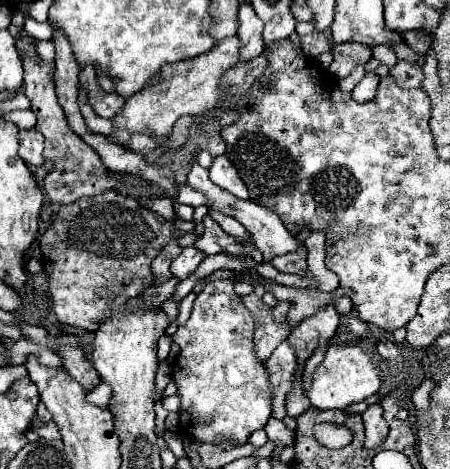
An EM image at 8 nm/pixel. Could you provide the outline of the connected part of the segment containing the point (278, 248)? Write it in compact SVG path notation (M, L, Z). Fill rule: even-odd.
M194 161L192 169L188 173L188 185L194 187L194 189L198 189L200 193L206 193L206 197L210 197L210 201L214 201L214 209L212 211L220 211L222 215L228 215L228 217L234 217L236 221L240 221L250 231L250 235L254 239L254 245L258 247L258 251L262 253L262 257L264 257L266 263L270 263L276 255L284 255L284 253L290 253L290 251L296 251L298 249L300 241L288 233L288 229L282 225L280 217L274 211L270 211L270 209L266 209L266 207L262 207L258 203L238 199L232 193L226 193L224 189L220 189L218 185L214 185L210 181L208 169L202 169L198 165L198 161Z

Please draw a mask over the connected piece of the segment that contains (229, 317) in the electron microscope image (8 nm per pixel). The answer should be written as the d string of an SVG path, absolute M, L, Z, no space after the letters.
M218 279L206 283L206 287L198 293L192 315L186 325L178 327L172 335L174 343L180 345L180 355L174 365L174 383L178 387L176 395L180 397L180 427L184 433L194 437L200 443L222 443L230 441L234 445L244 445L248 437L262 429L272 413L270 401L270 383L266 365L254 355L254 321L250 311L242 305L240 297L234 293L234 283L230 279Z

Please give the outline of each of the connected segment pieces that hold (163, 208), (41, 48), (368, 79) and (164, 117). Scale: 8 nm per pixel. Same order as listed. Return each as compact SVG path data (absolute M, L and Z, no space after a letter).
M164 197L164 199L156 199L154 203L152 201L148 201L148 199L144 199L144 201L140 201L144 207L148 207L148 209L152 209L152 211L156 211L156 213L160 213L164 219L168 219L168 221L172 221L174 219L174 203L168 199L168 197Z
M37 40L36 49L38 51L38 54L40 57L51 66L52 73L51 76L54 78L54 72L56 70L55 68L55 48L51 41L47 40Z
M370 73L370 75L364 75L364 79L354 87L352 97L354 97L358 103L372 101L374 95L376 95L376 89L378 89L378 75L376 75L376 73Z
M228 37L218 41L214 49L210 49L208 53L172 65L164 65L162 71L148 85L144 85L144 89L140 89L126 101L122 113L118 113L118 117L112 119L114 135L110 135L110 141L114 141L124 149L130 149L128 141L132 133L144 133L148 137L154 135L162 139L170 135L172 125L178 117L208 113L220 101L220 87L218 87L220 77L224 71L228 71L238 63L238 53L240 53L240 39Z

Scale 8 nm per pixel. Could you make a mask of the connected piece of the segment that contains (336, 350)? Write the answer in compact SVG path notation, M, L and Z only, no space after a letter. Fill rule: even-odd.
M328 347L324 361L316 367L312 375L312 383L308 389L308 399L318 409L346 409L350 403L362 401L374 395L380 389L378 369L372 357L362 347Z

